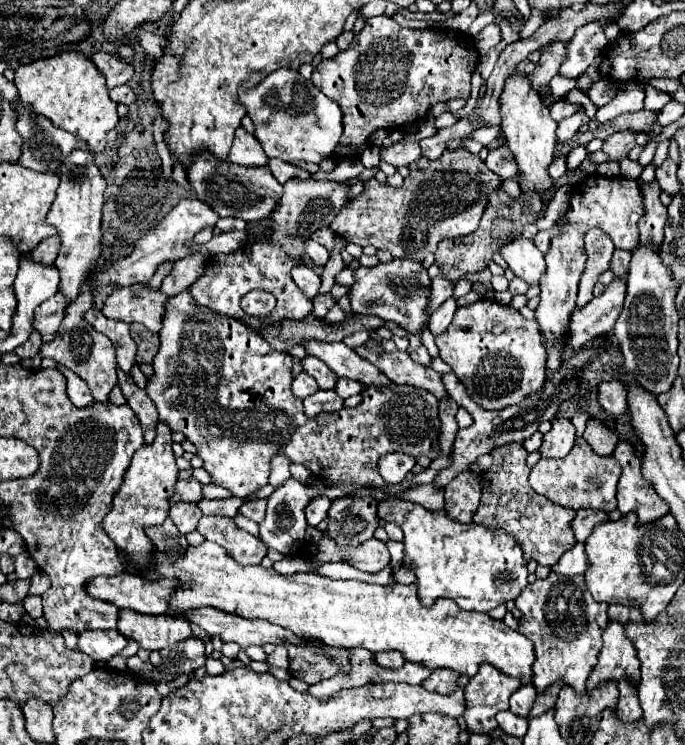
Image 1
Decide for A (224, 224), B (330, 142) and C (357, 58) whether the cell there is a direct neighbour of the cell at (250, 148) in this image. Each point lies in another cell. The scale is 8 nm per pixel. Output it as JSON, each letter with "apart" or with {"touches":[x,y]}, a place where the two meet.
{"A":"apart","B":{"touches":[261,146]},"C":"apart"}

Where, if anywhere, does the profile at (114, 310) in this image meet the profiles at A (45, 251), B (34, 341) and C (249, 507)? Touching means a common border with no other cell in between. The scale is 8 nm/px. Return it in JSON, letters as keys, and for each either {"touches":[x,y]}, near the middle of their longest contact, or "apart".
{"A":"apart","B":"apart","C":"apart"}

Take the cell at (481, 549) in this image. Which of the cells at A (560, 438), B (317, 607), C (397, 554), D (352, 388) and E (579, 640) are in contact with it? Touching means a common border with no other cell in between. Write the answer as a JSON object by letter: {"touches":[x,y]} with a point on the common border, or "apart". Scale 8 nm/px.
{"A":"apart","B":{"touches":[445,597]},"C":{"touches":[404,552]},"D":"apart","E":{"touches":[521,591]}}

